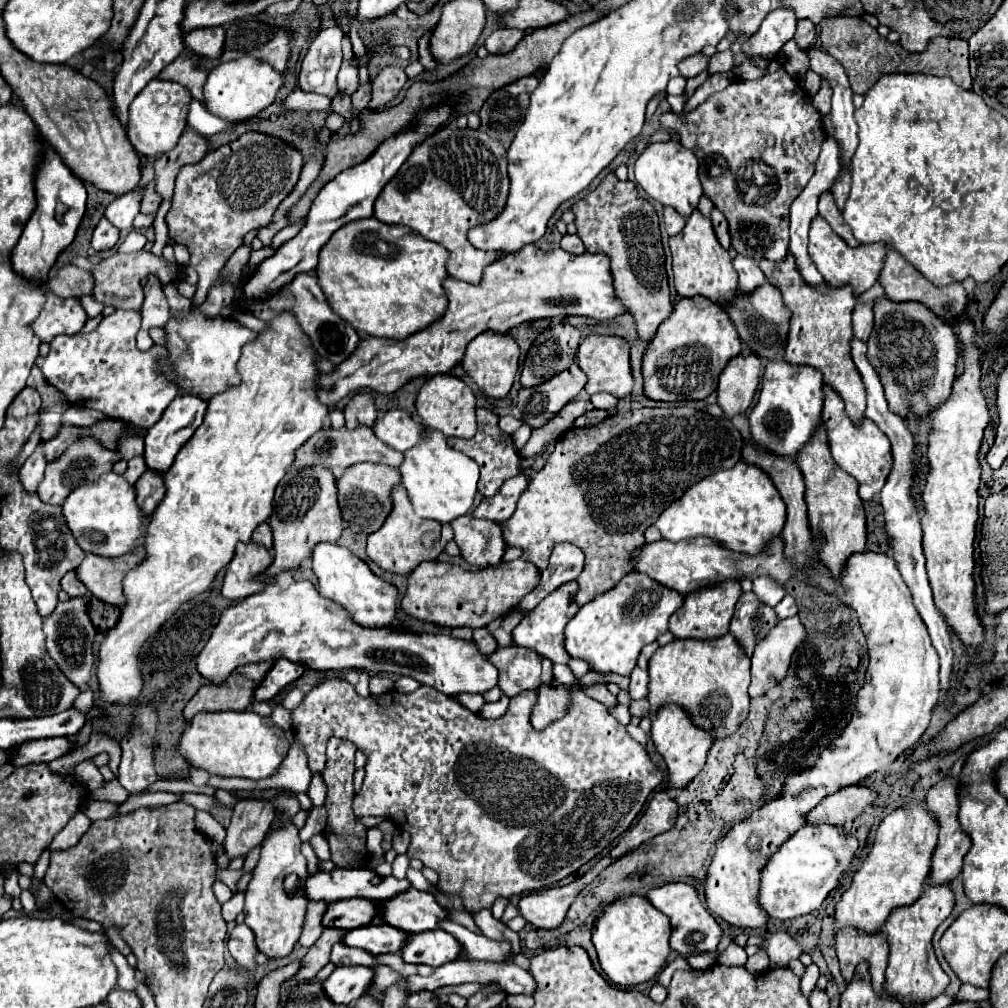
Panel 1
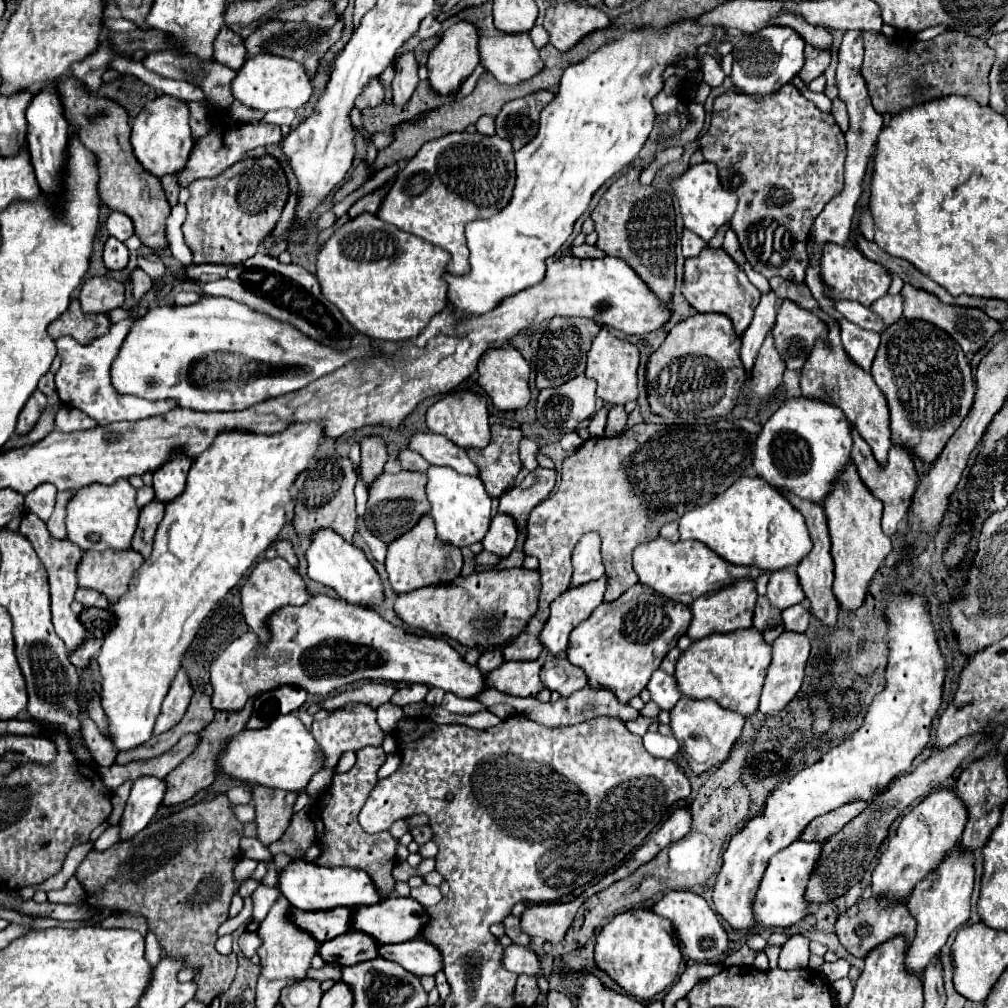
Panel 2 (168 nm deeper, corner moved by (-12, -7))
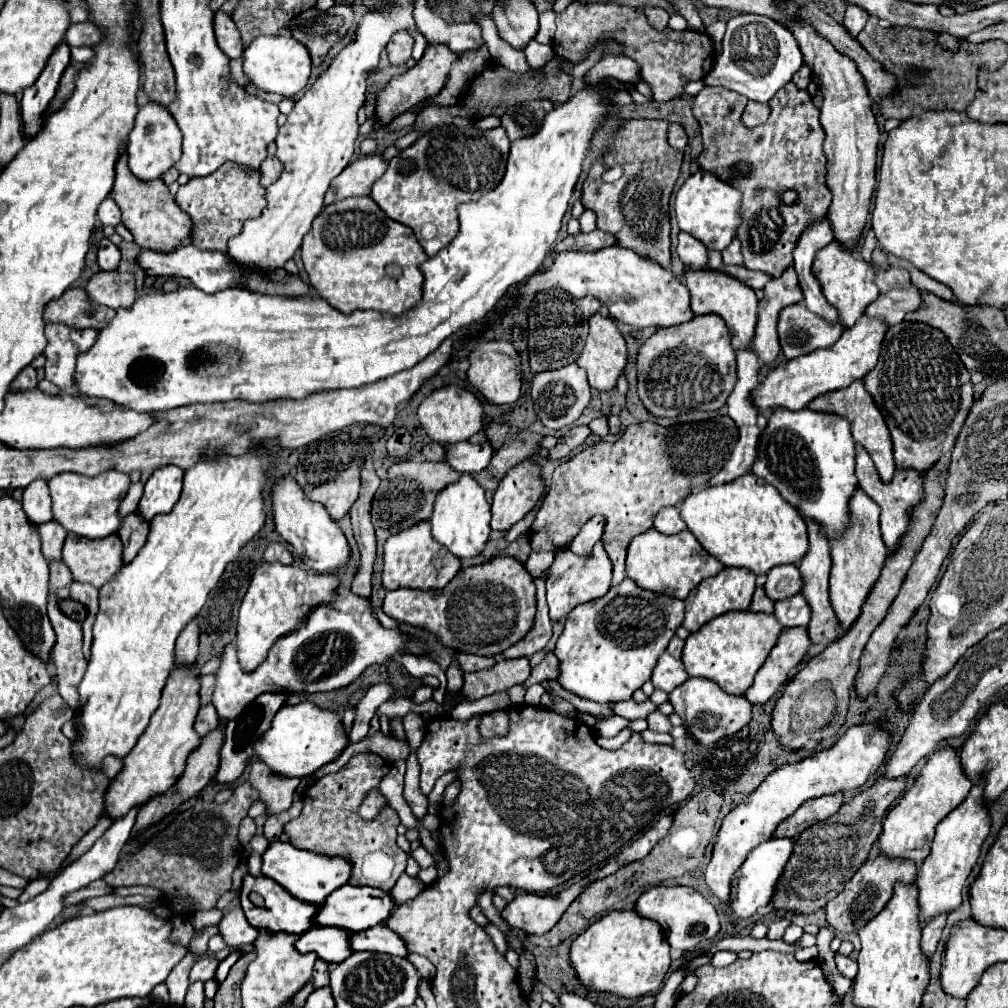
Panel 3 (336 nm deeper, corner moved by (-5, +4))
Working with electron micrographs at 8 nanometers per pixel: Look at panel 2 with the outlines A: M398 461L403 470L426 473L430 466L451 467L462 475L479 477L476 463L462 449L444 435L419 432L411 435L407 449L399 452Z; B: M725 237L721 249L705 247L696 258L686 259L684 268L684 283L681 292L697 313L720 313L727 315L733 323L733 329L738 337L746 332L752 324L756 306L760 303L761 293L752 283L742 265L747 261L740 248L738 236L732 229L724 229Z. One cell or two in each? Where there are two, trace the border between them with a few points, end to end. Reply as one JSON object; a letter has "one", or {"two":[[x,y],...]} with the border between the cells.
{"A":{"two":[[408,447],[416,450],[431,465]]},"B":{"two":[[723,248],[731,258],[741,266]]}}

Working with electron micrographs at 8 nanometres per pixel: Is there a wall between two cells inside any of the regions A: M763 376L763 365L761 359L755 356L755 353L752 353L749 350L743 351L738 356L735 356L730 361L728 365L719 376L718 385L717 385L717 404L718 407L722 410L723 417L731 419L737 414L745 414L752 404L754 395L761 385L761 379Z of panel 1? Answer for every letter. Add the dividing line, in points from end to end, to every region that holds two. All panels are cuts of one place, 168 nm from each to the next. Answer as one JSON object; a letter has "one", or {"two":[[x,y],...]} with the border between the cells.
{"A":"one"}

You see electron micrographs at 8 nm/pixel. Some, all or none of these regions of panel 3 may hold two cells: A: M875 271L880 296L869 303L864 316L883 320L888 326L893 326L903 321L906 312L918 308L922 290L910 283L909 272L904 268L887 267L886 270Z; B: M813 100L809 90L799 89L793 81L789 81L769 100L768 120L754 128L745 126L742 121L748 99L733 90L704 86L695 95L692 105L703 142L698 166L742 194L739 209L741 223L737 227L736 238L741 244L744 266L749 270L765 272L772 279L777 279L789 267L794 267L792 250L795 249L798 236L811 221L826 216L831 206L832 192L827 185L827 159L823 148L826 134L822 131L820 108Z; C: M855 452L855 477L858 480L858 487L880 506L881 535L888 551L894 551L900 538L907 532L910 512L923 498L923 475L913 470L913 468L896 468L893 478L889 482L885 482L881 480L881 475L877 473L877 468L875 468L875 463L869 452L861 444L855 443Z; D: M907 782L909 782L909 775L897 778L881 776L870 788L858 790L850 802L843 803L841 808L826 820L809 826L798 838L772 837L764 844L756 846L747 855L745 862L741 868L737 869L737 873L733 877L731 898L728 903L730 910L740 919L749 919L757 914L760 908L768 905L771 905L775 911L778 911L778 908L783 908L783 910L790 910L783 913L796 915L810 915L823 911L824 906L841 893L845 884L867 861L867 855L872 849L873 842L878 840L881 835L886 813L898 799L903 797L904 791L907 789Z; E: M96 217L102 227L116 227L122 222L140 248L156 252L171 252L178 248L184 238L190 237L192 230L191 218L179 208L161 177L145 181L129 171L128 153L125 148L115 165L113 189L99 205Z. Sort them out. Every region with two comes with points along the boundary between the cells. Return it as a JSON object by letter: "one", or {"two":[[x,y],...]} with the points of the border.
{"A":{"two":[[910,285],[904,288],[894,286],[880,295]]},"B":"one","C":"one","D":{"two":[[795,839],[792,854],[788,858],[775,886],[771,905]]},"E":{"two":[[108,197],[114,201],[120,210],[122,221]]}}

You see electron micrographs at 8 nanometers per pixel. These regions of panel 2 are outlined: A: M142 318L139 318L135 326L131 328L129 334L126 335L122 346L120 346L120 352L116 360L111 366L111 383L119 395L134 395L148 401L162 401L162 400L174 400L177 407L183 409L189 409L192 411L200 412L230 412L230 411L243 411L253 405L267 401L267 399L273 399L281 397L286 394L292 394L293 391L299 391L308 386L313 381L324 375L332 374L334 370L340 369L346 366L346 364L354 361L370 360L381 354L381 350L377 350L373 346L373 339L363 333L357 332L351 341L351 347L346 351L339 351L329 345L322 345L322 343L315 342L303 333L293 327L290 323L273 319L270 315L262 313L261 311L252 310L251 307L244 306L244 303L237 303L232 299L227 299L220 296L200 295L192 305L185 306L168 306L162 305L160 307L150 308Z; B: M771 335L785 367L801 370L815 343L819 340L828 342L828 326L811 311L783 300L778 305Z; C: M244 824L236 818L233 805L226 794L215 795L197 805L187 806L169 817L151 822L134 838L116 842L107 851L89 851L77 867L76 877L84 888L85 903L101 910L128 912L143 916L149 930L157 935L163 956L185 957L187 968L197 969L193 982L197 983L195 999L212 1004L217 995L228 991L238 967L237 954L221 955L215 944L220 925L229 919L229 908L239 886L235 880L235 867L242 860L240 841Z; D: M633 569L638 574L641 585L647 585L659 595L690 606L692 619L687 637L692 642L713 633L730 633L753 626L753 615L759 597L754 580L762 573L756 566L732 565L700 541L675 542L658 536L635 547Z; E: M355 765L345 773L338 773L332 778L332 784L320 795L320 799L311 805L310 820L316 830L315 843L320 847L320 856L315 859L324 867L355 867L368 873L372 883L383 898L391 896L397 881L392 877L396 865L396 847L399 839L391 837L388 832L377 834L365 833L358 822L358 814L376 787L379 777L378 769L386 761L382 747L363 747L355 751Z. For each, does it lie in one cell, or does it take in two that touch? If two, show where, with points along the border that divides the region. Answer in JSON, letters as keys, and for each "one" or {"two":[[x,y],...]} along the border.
{"A":"one","B":"one","C":"one","D":{"two":[[754,579],[738,578],[725,587],[698,596],[689,605]]},"E":"one"}

